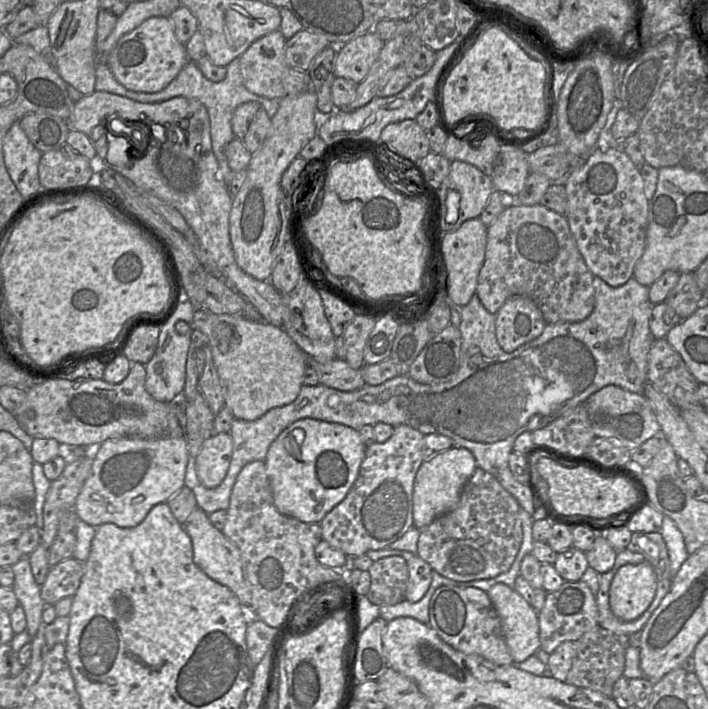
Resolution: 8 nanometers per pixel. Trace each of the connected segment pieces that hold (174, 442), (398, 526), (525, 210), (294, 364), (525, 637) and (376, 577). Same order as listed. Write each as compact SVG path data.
M185 437L108 439L98 447L91 473L76 498L74 509L82 521L93 527L105 523L121 528L135 527L152 507L167 503L184 486L188 458Z
M401 424L394 427L391 437L383 443L366 447L359 474L346 497L320 522L322 539L348 557L358 557L370 550L387 548L402 537L413 524L413 490L416 473L425 461L424 434Z
M541 204L513 205L487 228L485 258L475 293L491 314L508 298L525 296L535 302L546 323L578 322L594 309L593 277L565 215Z
M194 313L191 328L204 333L218 376L224 387L225 406L235 419L254 421L269 410L292 403L303 385L307 355L281 328L253 321L241 314Z
M496 583L487 594L499 615L514 663L523 662L540 648L538 612L504 583Z
M400 556L374 561L368 572L371 585L366 597L378 606L395 605L405 599L409 578L408 563Z

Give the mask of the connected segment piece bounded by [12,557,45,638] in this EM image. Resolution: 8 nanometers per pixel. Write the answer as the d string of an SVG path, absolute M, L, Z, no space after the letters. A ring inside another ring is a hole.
M22 557L12 566L12 570L15 576L12 590L25 612L27 632L33 638L43 628L45 602L40 595L41 586L34 579L28 557Z

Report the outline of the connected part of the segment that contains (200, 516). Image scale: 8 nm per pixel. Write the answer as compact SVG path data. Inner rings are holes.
M196 507L187 519L184 528L191 538L194 563L211 579L227 586L239 599L244 607L250 608L251 591L242 566L241 553L238 547L221 531L213 526L208 514Z

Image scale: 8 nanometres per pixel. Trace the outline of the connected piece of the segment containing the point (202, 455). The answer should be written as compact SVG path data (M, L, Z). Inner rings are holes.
M229 433L212 434L201 445L195 457L196 473L207 488L217 487L229 469L233 442Z

